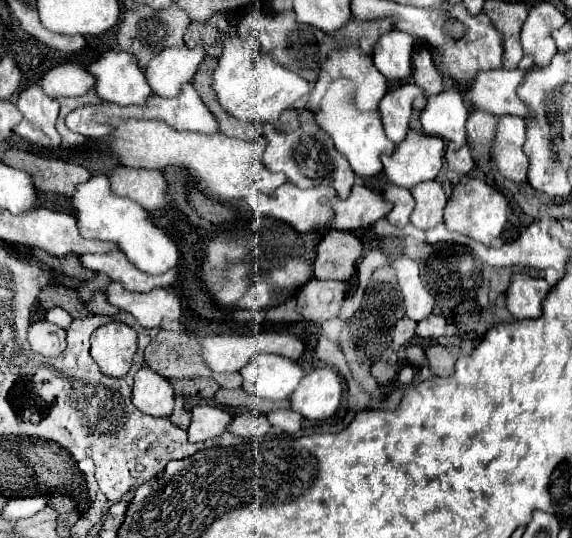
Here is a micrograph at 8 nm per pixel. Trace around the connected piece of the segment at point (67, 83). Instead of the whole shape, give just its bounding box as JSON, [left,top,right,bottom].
[40,63,94,97]

